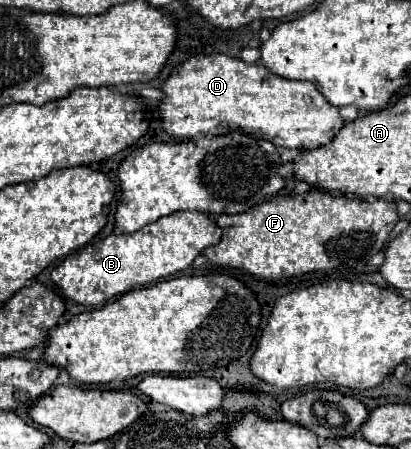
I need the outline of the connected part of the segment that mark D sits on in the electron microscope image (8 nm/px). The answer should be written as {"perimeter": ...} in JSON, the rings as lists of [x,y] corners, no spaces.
{"perimeter":[[[224,54],[186,60],[172,70],[162,90],[166,94],[160,102],[162,122],[166,132],[176,138],[218,136],[230,130],[244,130],[282,148],[314,150],[330,144],[344,126],[338,108],[322,96],[314,82],[274,76],[262,64],[246,64],[240,58]]]}

